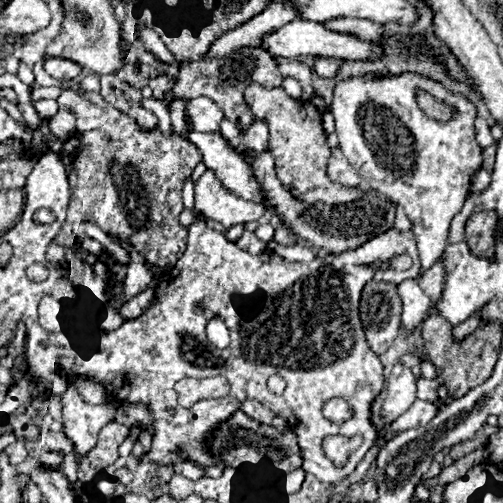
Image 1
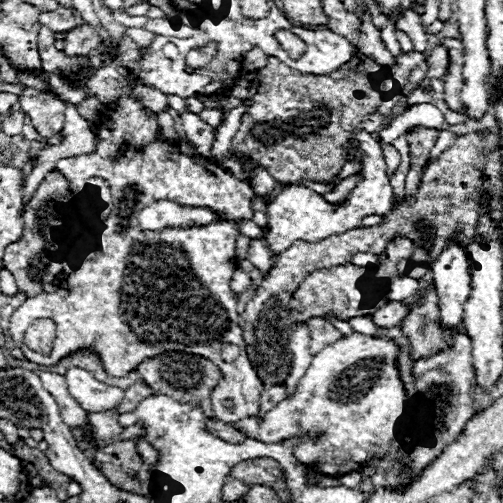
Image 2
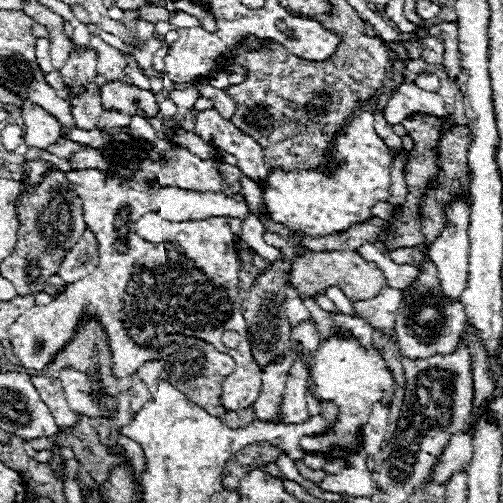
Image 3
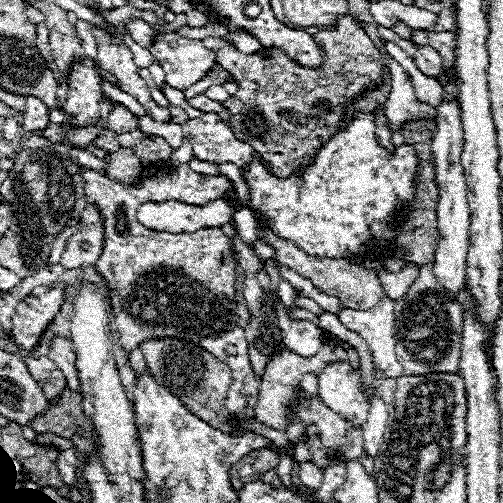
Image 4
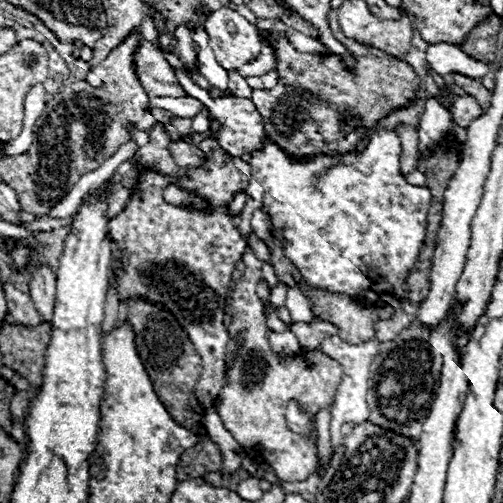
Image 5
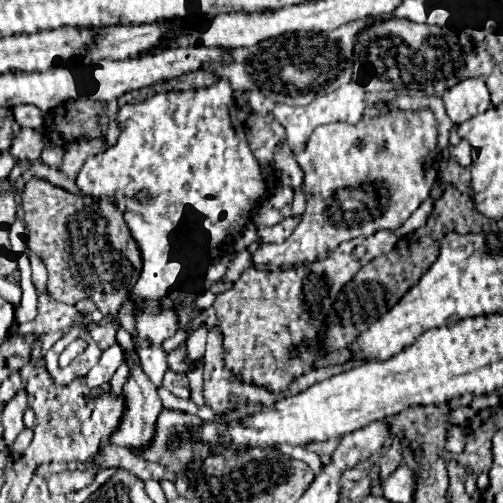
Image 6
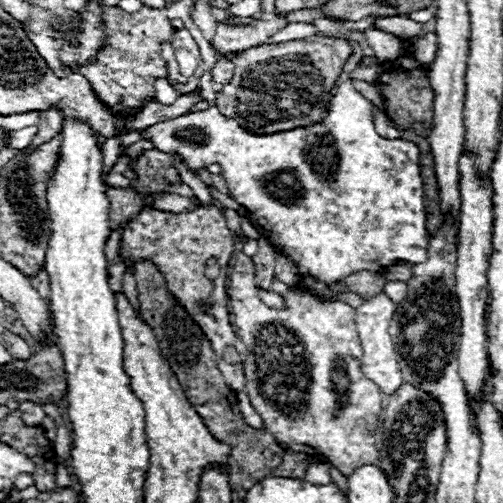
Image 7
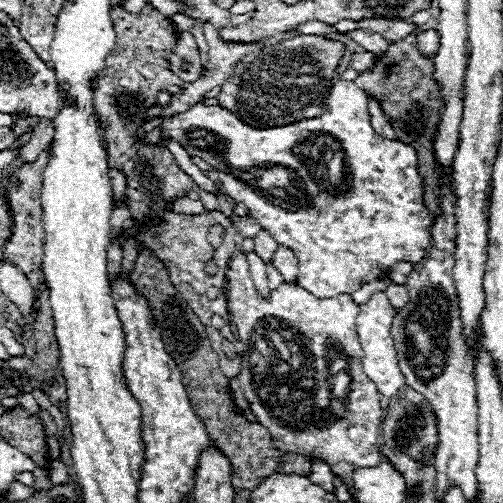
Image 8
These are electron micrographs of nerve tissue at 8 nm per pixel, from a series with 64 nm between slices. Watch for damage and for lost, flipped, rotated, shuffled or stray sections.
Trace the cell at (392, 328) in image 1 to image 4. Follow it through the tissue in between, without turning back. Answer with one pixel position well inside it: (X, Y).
(190, 372)

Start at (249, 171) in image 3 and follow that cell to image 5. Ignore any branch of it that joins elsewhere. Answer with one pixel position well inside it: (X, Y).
(242, 133)

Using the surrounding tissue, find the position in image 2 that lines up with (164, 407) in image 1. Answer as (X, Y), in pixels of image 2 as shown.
(82, 162)

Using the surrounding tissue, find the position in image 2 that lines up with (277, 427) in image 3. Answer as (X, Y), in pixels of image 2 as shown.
(277, 439)

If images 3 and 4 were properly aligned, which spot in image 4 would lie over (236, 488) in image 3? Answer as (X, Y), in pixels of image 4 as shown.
(236, 500)

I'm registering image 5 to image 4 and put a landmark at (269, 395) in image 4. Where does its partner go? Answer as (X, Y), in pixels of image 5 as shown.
(234, 400)

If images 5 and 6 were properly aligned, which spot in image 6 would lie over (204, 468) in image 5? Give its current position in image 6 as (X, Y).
(464, 205)

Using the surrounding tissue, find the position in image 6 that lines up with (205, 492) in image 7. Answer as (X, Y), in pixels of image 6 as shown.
(496, 256)

